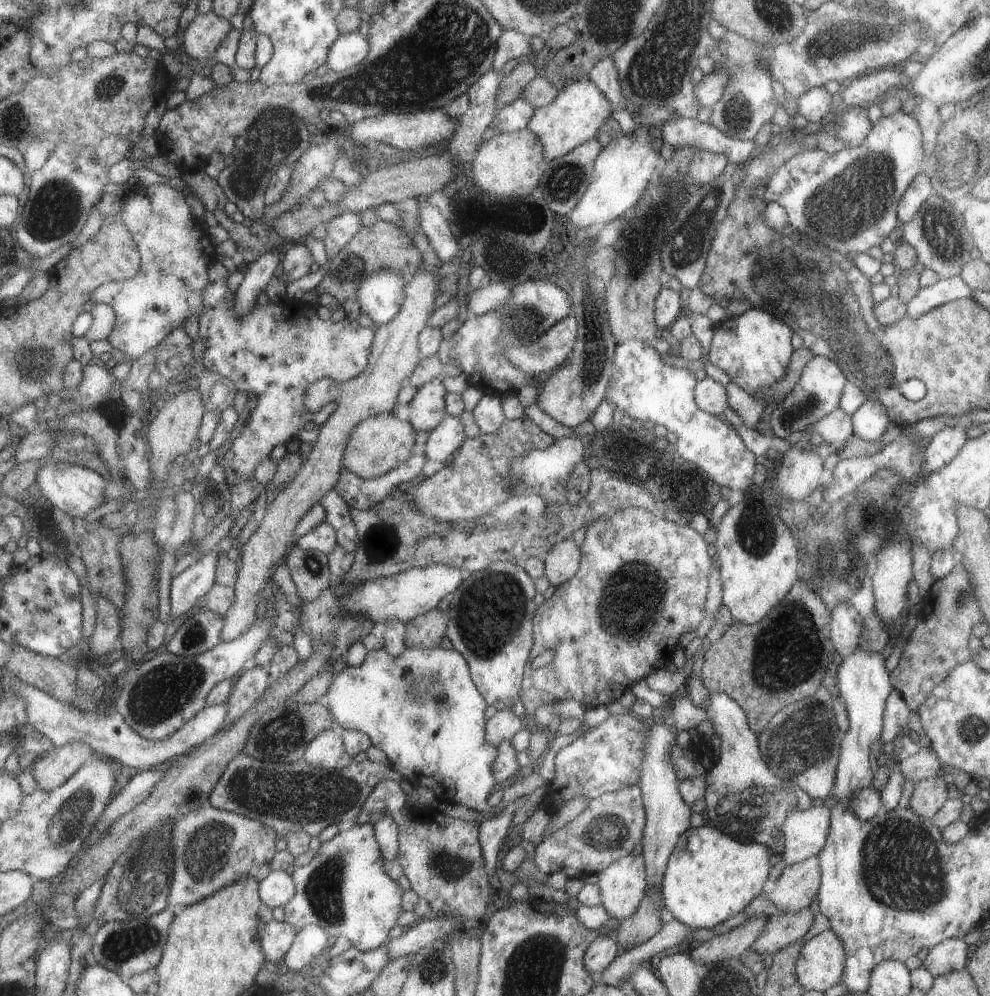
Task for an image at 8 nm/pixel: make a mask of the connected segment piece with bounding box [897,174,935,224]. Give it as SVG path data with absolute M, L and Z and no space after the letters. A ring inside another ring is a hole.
M919 174L913 178L911 186L907 186L907 190L903 192L899 204L897 204L897 218L899 218L899 224L905 224L909 222L915 212L919 210L919 206L929 198L933 196L935 190L931 186L931 180L927 174Z

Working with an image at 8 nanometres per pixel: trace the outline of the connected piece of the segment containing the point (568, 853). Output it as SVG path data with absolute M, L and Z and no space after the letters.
M629 786L619 792L603 794L601 798L589 800L587 808L565 828L551 834L535 850L535 862L541 872L551 876L553 872L563 874L567 880L583 880L591 874L601 874L621 858L631 856L633 848L643 840L647 830L647 806L643 788Z

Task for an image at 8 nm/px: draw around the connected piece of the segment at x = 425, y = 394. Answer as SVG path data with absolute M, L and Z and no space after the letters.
M433 380L417 390L415 398L409 402L405 410L405 418L415 426L417 432L433 432L447 418L447 396L441 380Z

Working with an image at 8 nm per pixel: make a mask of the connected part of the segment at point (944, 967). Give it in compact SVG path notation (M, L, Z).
M949 938L949 940L943 940L943 942L935 944L927 952L927 956L923 960L923 966L933 978L939 978L947 972L963 970L967 960L969 960L967 958L969 952L971 952L971 948L961 938Z

